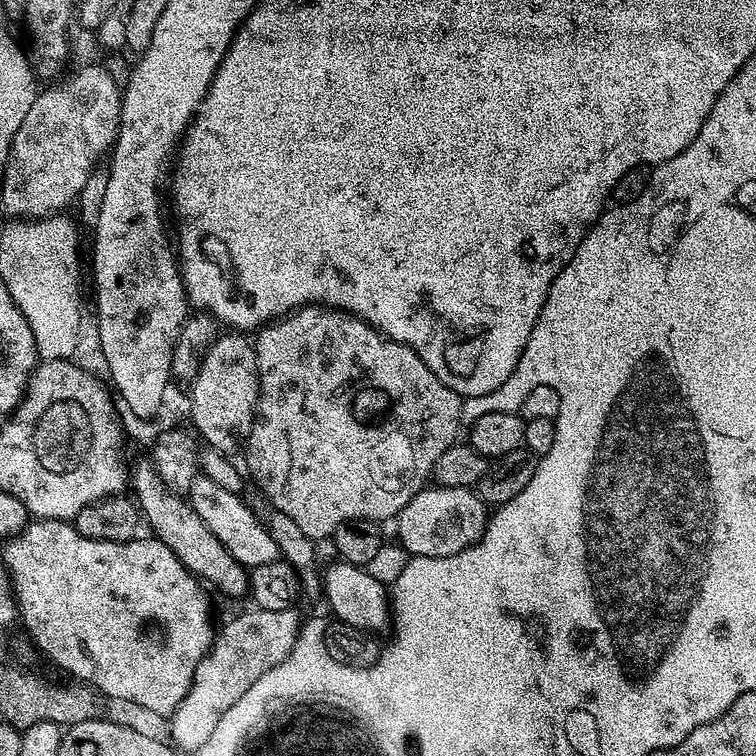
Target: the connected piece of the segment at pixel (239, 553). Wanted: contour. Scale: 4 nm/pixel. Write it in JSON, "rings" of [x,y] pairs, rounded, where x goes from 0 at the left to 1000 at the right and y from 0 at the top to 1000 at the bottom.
{"rings":[[[265,627],[254,639],[251,665],[294,722],[325,753],[332,754],[352,743],[372,739],[372,730],[368,718],[362,717],[354,705],[353,692],[333,679],[332,669],[320,657],[317,651],[299,648],[288,643],[283,632]]]}

